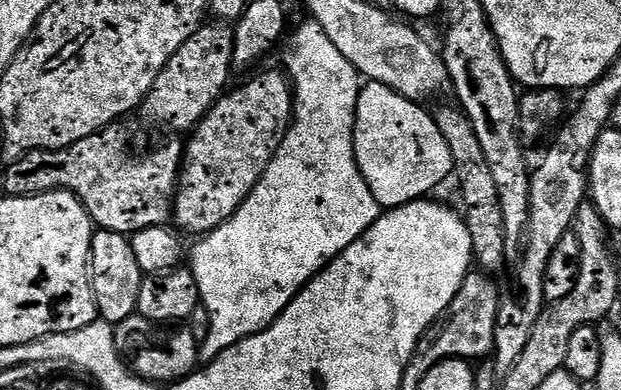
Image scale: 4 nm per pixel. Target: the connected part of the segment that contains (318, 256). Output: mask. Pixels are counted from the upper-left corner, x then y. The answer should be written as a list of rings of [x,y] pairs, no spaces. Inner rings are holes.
[[[306,20],[294,32],[293,43],[290,44],[289,50],[290,54],[285,58],[286,67],[284,66],[284,69],[287,71],[287,77],[293,88],[293,122],[289,126],[287,136],[283,140],[283,144],[279,144],[279,152],[275,152],[271,164],[267,164],[267,172],[263,172],[259,184],[255,184],[255,188],[247,196],[247,200],[243,200],[240,208],[222,226],[215,228],[210,234],[198,237],[194,241],[197,243],[194,244],[193,250],[191,246],[191,253],[187,258],[188,265],[191,267],[195,280],[199,284],[201,305],[207,308],[207,312],[211,316],[211,332],[207,332],[207,340],[200,343],[199,346],[200,357],[205,360],[215,359],[227,348],[231,348],[245,338],[250,338],[266,330],[284,312],[287,304],[291,304],[291,300],[295,300],[297,293],[319,271],[325,269],[330,262],[334,262],[348,246],[355,244],[355,240],[359,240],[359,236],[363,236],[363,232],[367,232],[367,228],[371,228],[371,224],[375,224],[375,220],[381,217],[383,213],[383,208],[375,200],[375,196],[371,196],[371,188],[367,188],[367,180],[363,180],[363,176],[359,172],[359,164],[355,156],[355,148],[353,147],[353,133],[355,132],[355,120],[357,119],[357,101],[361,95],[363,85],[361,75],[357,73],[356,68],[351,64],[351,60],[347,60],[347,56],[343,56],[343,52],[339,52],[339,48],[335,48],[335,44],[331,44],[331,36],[327,36],[327,32],[323,32],[323,28],[318,22]]]

